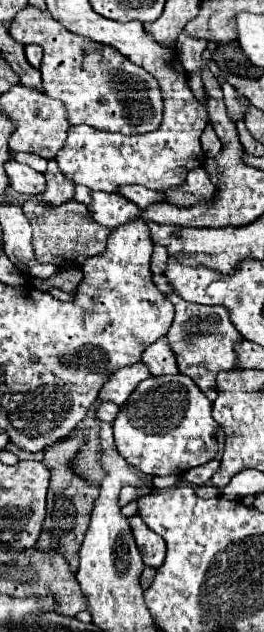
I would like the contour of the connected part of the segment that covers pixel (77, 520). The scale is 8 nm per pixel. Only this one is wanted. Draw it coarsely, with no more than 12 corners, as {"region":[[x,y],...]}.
{"region":[[84,435],[44,451],[50,471],[40,551],[78,571],[98,487],[70,463]]}

